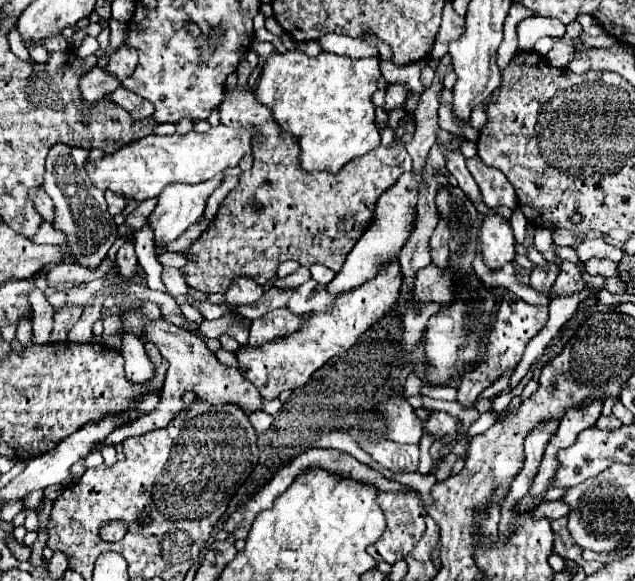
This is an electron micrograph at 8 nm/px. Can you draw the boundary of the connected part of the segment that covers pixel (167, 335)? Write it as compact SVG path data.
M160 316L158 320L150 320L144 326L144 332L140 334L140 340L152 342L160 350L162 358L170 364L168 372L166 372L166 382L164 382L166 396L162 398L162 404L158 404L158 408L154 412L150 412L150 416L142 416L142 420L130 424L126 428L120 428L118 432L114 432L114 436L110 436L110 440L106 444L122 442L130 434L142 434L142 432L150 432L154 428L164 428L174 418L176 412L184 410L184 404L180 402L180 398L182 398L182 394L186 390L194 390L198 394L198 398L204 398L210 404L234 402L244 412L252 412L252 410L260 410L262 408L262 396L260 396L260 392L256 390L254 384L250 384L236 368L228 368L228 366L220 364L216 360L216 356L206 348L206 344L196 334L174 326L164 316Z

